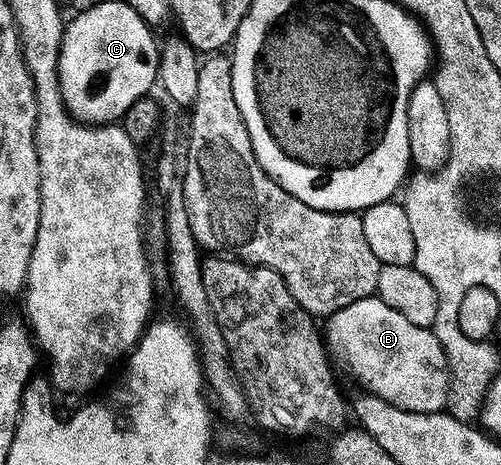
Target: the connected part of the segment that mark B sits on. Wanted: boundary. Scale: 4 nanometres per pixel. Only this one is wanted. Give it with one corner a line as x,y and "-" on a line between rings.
379,297
342,309
326,326
331,354
352,370
365,392
416,415
439,415
447,408
452,379
446,353
429,328
410,325
402,313
394,313

